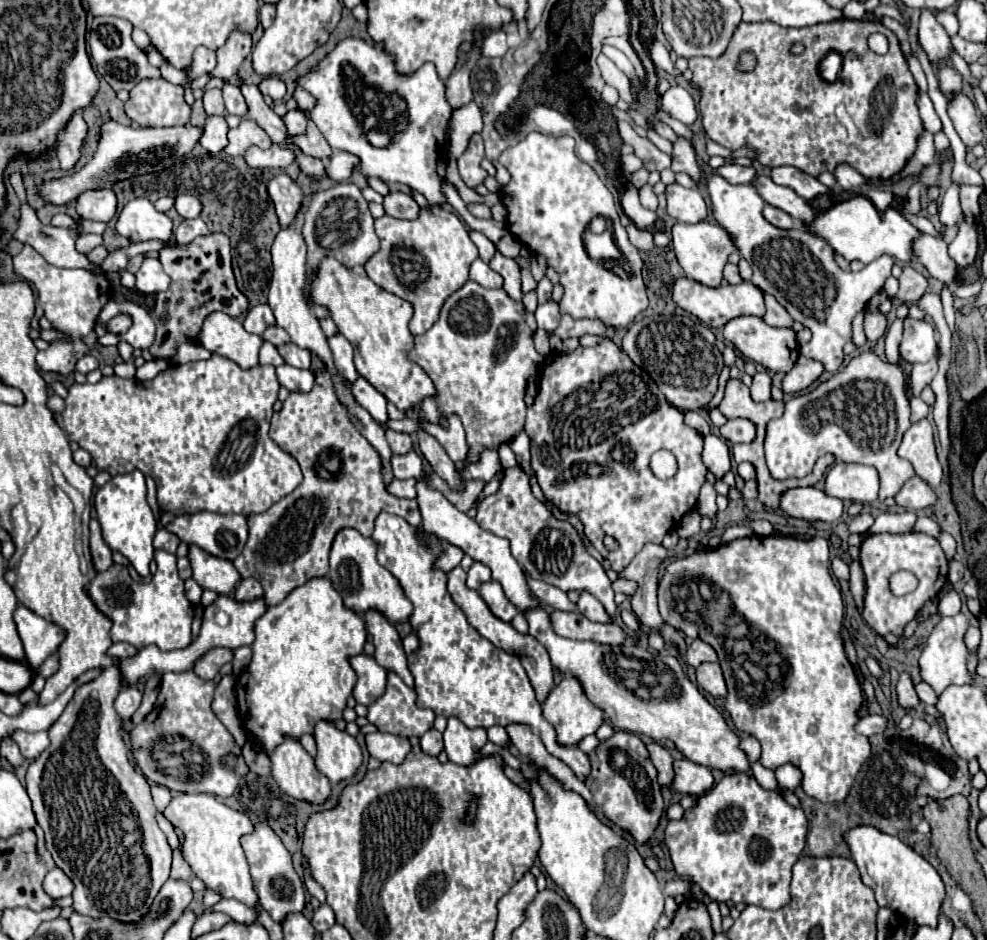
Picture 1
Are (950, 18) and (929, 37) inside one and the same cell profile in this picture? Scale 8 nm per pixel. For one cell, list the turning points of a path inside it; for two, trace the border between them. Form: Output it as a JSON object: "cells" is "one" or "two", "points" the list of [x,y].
{"cells":"two","points":[[935,12],[935,16],[938,20],[938,23],[940,23],[940,25],[944,27],[946,33],[948,33],[948,35],[951,37]]}

